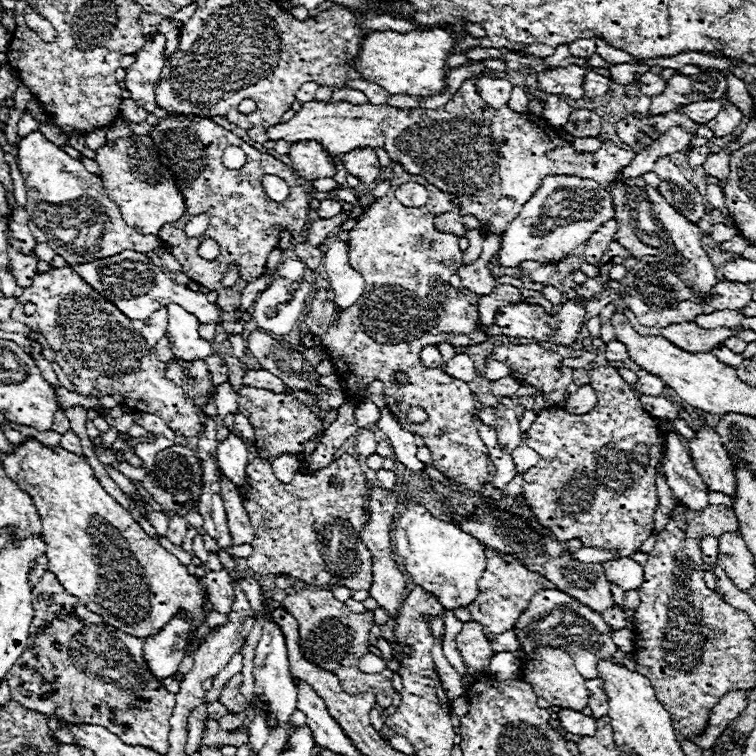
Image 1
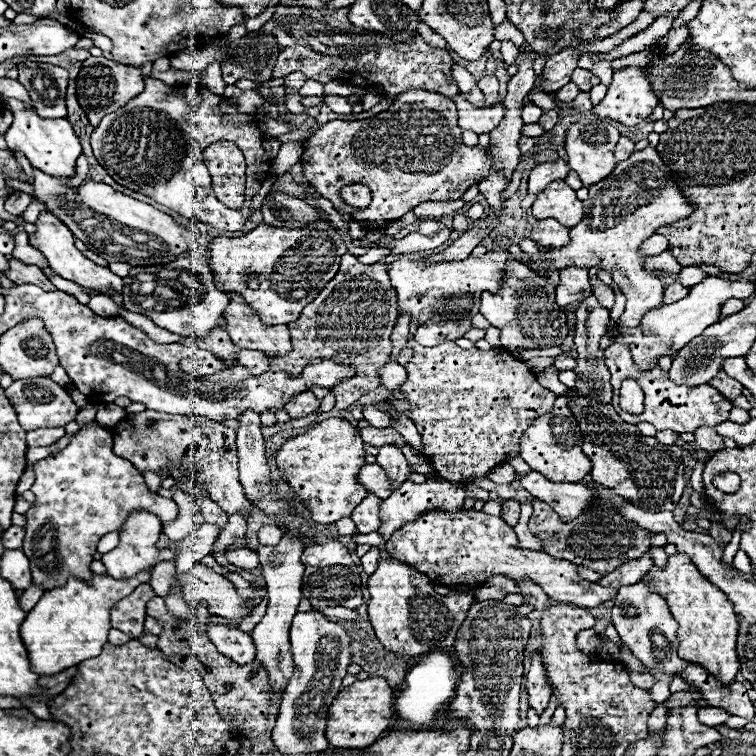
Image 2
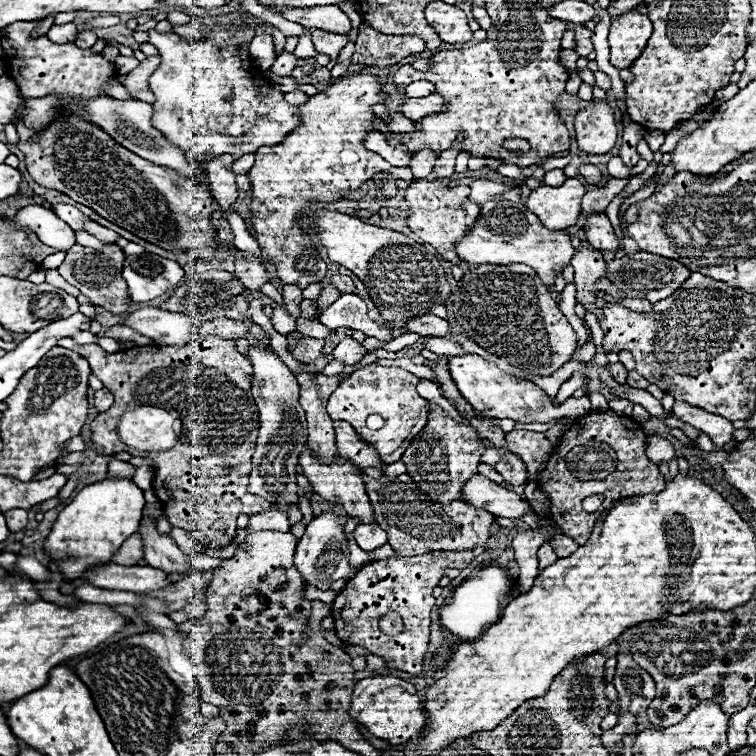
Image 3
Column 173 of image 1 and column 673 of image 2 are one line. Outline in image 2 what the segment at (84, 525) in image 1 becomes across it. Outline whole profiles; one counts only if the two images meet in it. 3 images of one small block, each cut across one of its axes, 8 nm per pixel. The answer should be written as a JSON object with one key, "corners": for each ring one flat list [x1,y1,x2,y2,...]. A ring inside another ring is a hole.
{"corners":[[682,552,668,556,668,564,664,568,652,566,642,576,642,580,648,584,652,592,658,592,662,598,666,598,670,614,680,626,678,656,686,658,692,664,704,666,708,672,718,676,724,686,726,682,734,682,734,676,740,668,736,656,738,616,734,612,732,602,726,598,726,594,718,586,714,586,706,576,702,576,700,570,690,560,690,556]]}

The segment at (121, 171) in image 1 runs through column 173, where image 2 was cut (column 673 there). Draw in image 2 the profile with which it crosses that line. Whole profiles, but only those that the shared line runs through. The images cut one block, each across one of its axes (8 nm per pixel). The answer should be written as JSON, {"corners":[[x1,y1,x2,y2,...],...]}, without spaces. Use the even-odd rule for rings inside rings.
{"corners":[[648,146,632,152,630,158,620,162,608,178,590,186,590,194,584,200,584,216,570,228,570,246,552,248,546,258,550,258,558,270,566,266,600,266,602,270,610,270,614,282,626,296,626,308,618,326,636,328,646,312,664,304,664,282,660,280,658,270,644,268,640,246,646,238,656,234,660,226,688,218,694,210,696,204,684,196,660,154]]}

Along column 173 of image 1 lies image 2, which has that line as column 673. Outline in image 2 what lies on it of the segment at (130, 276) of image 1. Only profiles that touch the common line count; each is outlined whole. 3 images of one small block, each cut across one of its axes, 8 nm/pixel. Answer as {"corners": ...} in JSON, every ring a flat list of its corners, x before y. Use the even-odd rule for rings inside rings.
{"corners":[[670,282,664,290,664,304,670,304,670,302,678,302,682,298,686,298,688,294,688,286,682,286,680,282]]}

